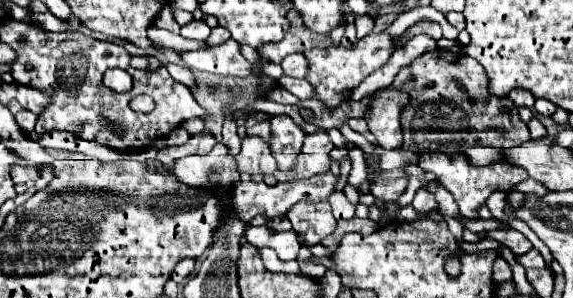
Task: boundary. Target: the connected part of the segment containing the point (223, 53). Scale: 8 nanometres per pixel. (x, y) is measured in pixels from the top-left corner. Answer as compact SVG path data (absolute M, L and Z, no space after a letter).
M233 38L223 42L221 46L213 46L207 50L181 52L181 58L191 70L205 70L205 72L223 74L223 76L251 74L251 64L243 58L239 44Z

